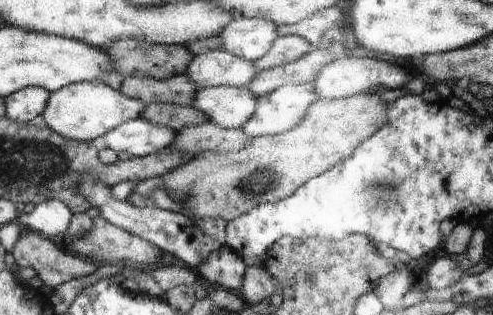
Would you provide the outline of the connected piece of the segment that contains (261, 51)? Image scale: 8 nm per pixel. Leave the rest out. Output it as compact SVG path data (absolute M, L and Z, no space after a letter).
M241 16L235 17L217 37L222 50L253 63L270 51L278 35L273 23Z

